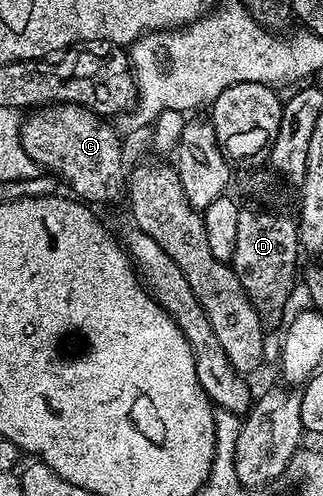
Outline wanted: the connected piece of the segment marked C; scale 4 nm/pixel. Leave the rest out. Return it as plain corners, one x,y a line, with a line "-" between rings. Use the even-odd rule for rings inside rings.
45,105
37,107
20,122
20,142
34,159
41,170
49,169
56,177
61,177
79,200
85,203
92,201
112,201
123,194
126,189
126,167
124,169
124,153
120,150
122,137
107,120
101,119
90,109
81,105

